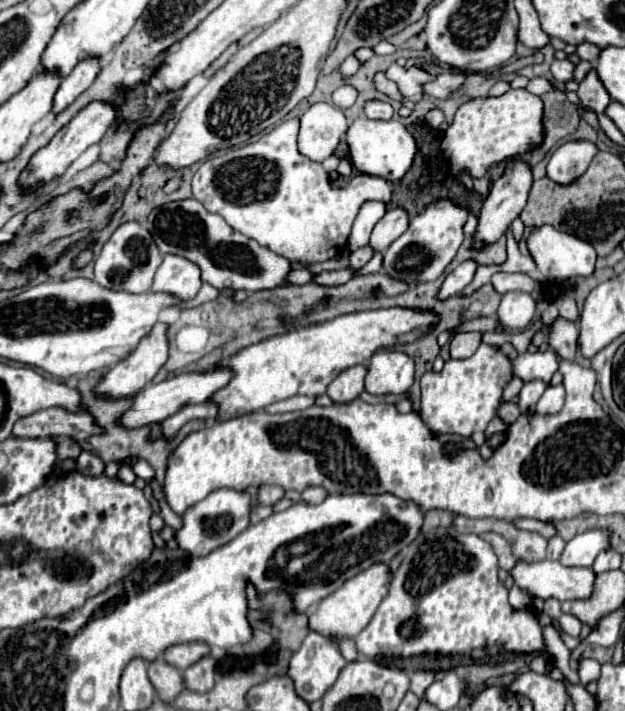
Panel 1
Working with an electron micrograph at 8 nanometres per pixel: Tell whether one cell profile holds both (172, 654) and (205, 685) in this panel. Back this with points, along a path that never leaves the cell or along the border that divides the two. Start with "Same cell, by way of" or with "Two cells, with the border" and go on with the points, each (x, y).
Two cells, with the border (182, 671), (185, 671), (189, 666), (210, 654)

